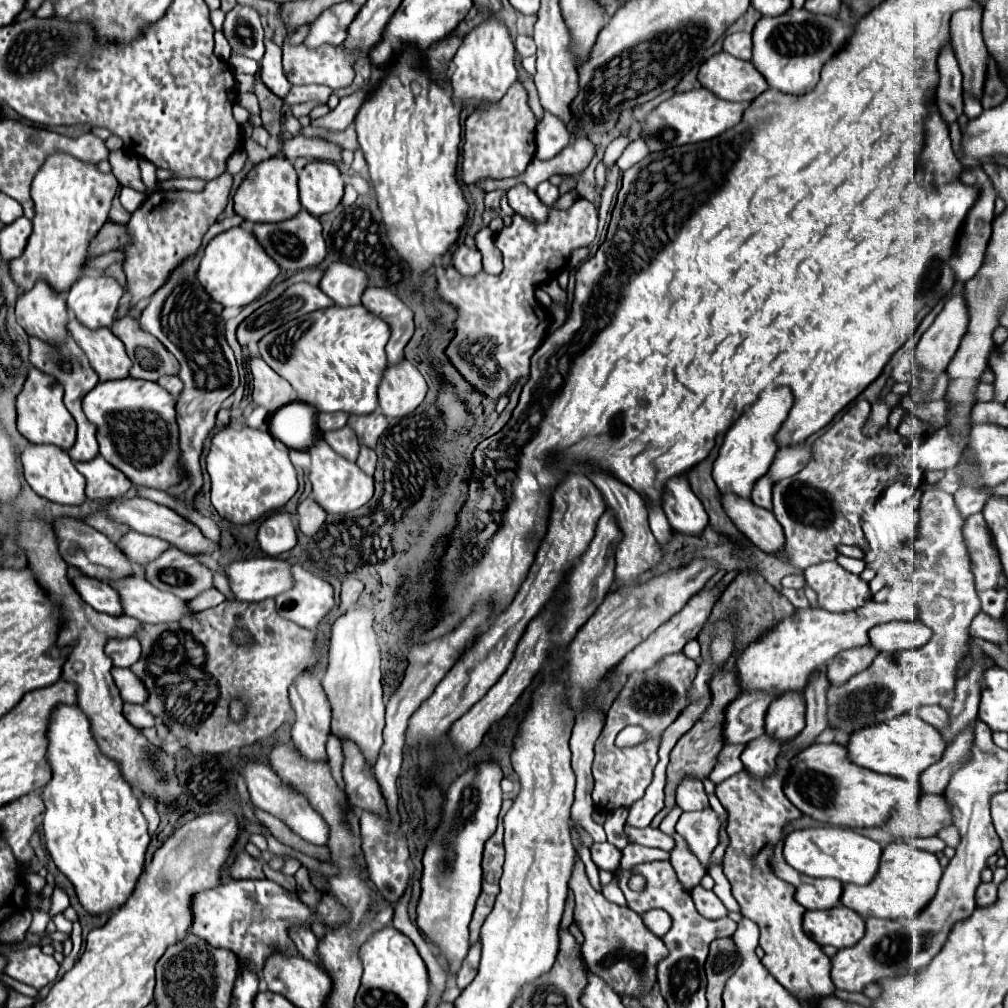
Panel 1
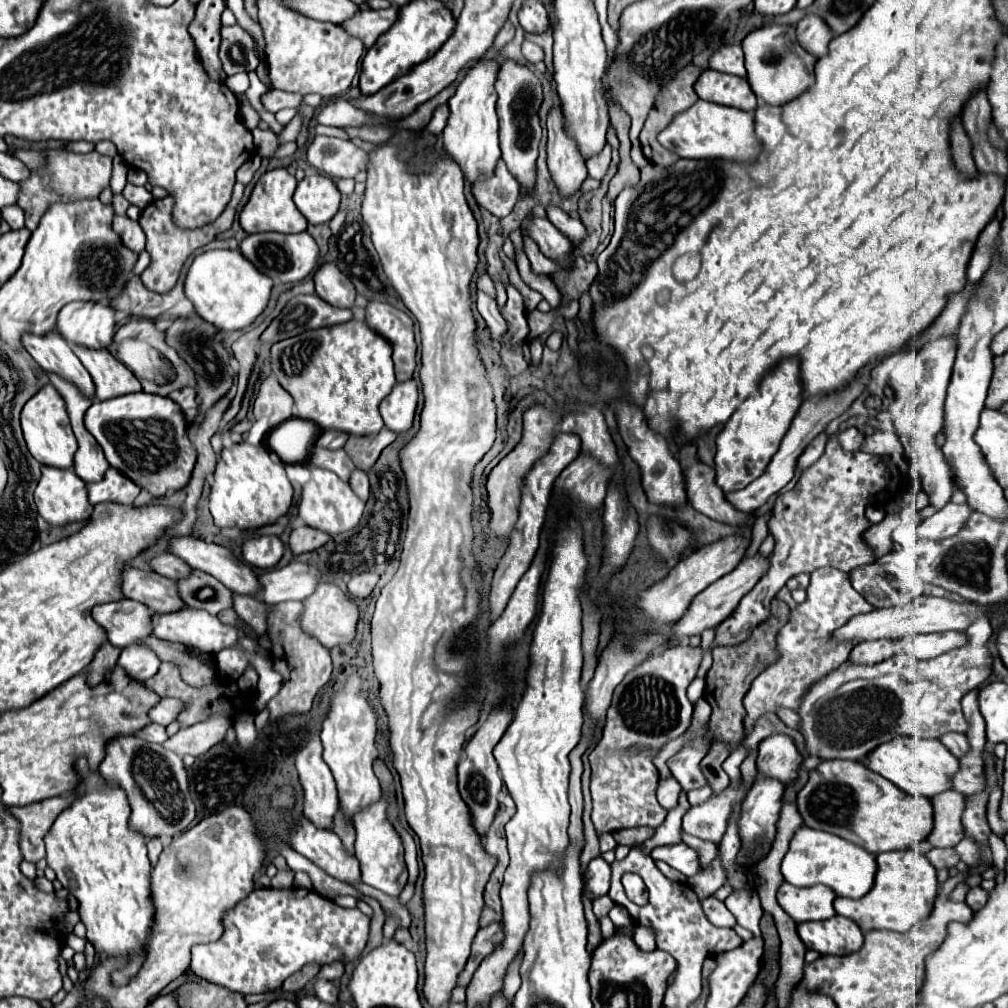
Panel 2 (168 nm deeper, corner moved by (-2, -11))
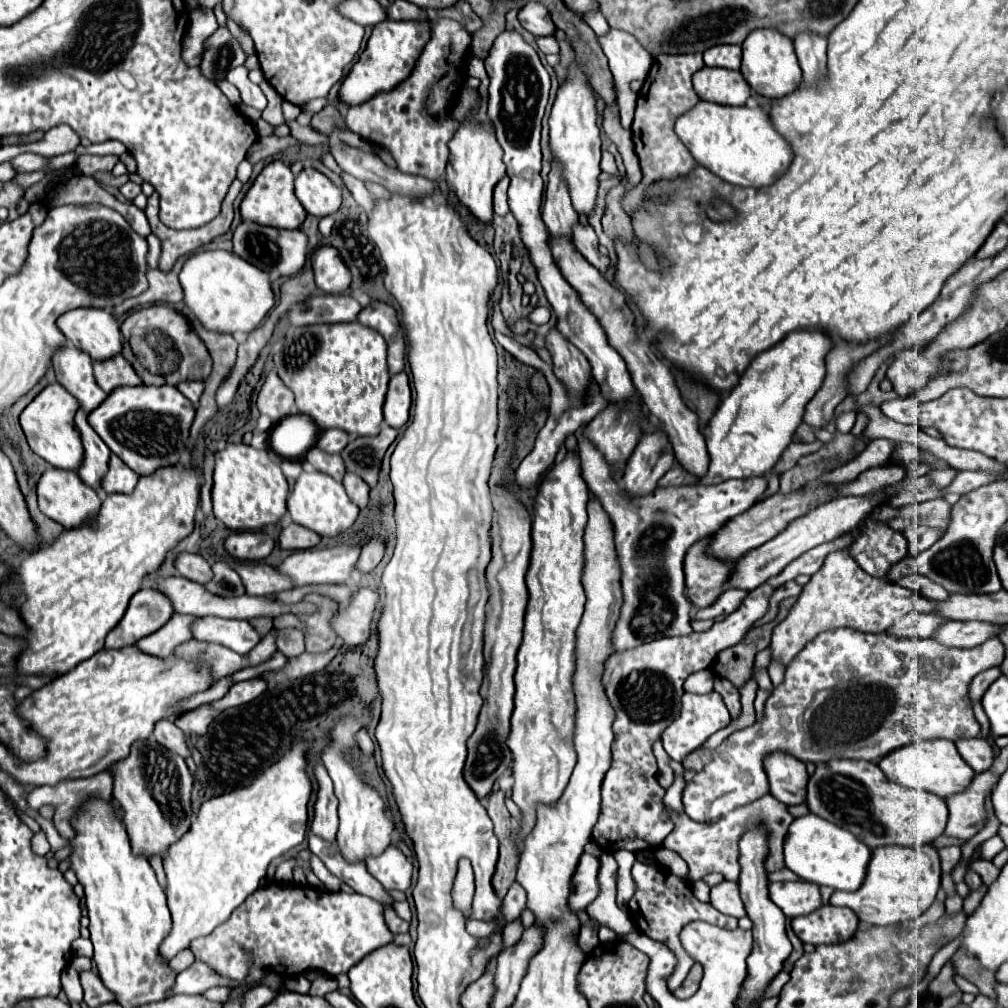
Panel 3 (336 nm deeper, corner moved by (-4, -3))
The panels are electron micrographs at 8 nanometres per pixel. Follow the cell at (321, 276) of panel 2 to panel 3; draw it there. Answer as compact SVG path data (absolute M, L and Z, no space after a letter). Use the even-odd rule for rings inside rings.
M322 246L312 254L316 286L326 294L344 294L350 288L352 276L332 246Z

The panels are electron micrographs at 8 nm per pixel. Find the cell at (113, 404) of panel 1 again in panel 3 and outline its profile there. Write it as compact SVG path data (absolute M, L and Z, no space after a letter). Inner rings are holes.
M126 386L110 392L108 398L88 414L88 422L126 466L138 476L148 476L160 468L180 464L194 422L194 406L176 386Z

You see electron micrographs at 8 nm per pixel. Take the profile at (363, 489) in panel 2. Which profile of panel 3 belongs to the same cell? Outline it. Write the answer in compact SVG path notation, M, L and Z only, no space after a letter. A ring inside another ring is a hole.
M346 474L344 476L344 488L350 496L350 500L354 504L358 504L360 508L364 508L368 504L368 492L370 492L370 486L358 476L358 474Z

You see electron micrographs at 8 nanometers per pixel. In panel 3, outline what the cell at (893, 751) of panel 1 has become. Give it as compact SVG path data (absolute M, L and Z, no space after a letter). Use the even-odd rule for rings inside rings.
M944 738L912 742L908 746L896 748L890 754L886 754L878 766L882 768L882 772L886 774L888 780L902 784L906 788L932 792L940 798L948 798L948 796L964 790L964 786L968 786L968 782L974 778L974 770L960 758L954 742L944 740Z

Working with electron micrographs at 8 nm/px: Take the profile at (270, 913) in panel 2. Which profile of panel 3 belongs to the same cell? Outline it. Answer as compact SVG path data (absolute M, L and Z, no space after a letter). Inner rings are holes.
M282 882L282 886L272 884L266 888L258 888L232 912L232 918L228 922L220 924L212 934L194 940L190 944L190 950L194 952L196 960L208 964L220 976L244 982L252 966L272 970L276 968L276 962L278 962L278 974L294 976L302 974L304 970L320 970L330 976L338 976L342 972L348 972L352 964L358 964L372 950L390 942L392 942L392 932L384 922L384 912L380 902L362 894L326 892L318 888L308 890L306 886L300 884Z

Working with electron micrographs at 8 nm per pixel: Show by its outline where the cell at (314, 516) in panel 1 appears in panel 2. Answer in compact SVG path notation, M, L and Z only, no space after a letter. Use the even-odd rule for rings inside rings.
M296 526L290 534L290 550L294 554L304 554L304 552L312 552L320 546L324 546L328 542L328 534L326 532L320 532L320 530L314 530L310 526Z

